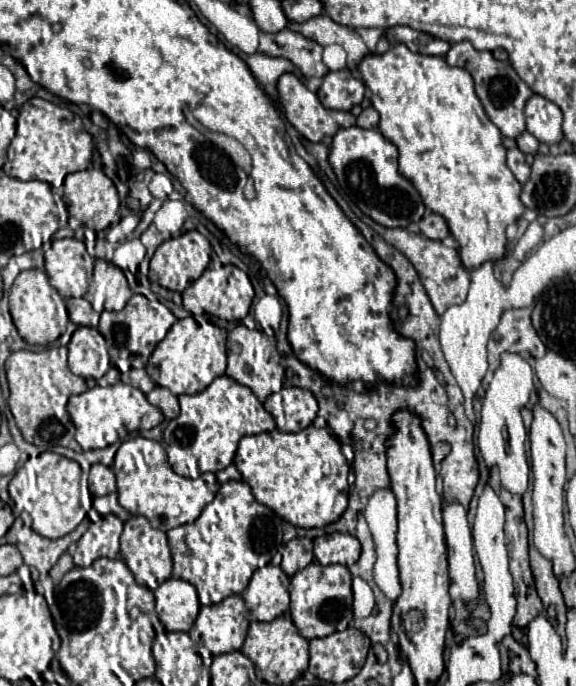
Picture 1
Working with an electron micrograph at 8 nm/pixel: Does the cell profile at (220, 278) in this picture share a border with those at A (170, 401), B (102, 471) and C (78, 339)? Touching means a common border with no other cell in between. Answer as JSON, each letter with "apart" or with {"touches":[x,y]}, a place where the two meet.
{"A":"apart","B":"apart","C":"apart"}

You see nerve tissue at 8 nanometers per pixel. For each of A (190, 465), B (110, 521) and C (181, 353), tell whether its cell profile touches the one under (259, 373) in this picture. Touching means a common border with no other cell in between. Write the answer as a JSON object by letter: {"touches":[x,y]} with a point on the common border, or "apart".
{"A":{"touches":[245,385]},"B":"apart","C":{"touches":[226,352]}}

